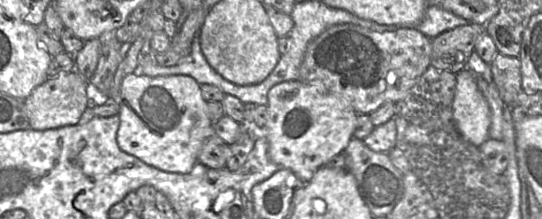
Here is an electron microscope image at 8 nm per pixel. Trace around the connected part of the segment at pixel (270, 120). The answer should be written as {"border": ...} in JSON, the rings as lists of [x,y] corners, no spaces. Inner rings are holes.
{"border":[[[301,80],[276,84],[268,91],[265,128],[269,157],[281,169],[289,169],[303,182],[308,182],[321,166],[346,149],[353,138],[357,116],[358,113],[346,99],[327,91],[324,87],[314,87]]]}

